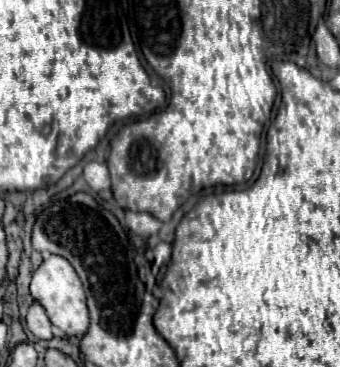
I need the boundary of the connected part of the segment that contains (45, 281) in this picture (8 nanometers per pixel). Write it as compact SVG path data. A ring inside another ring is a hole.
M48 256L38 270L32 274L30 282L30 294L32 298L46 310L50 322L60 328L64 334L80 336L88 330L88 308L86 308L86 294L82 288L82 282L76 274L76 270L70 266L70 262L62 256Z

